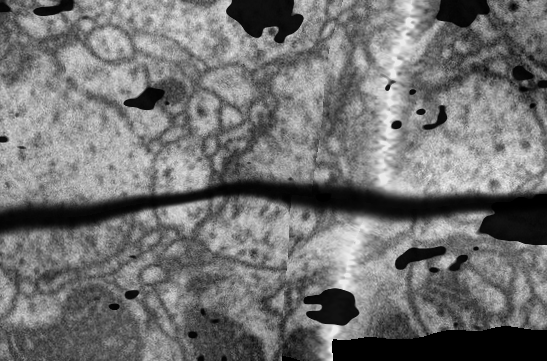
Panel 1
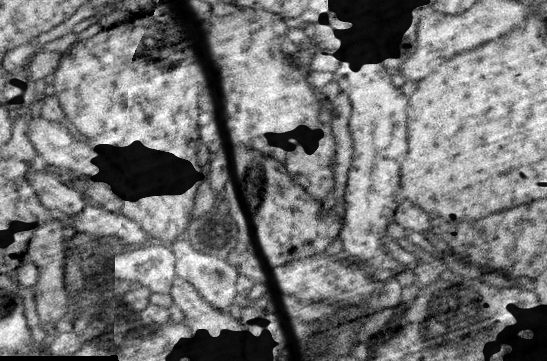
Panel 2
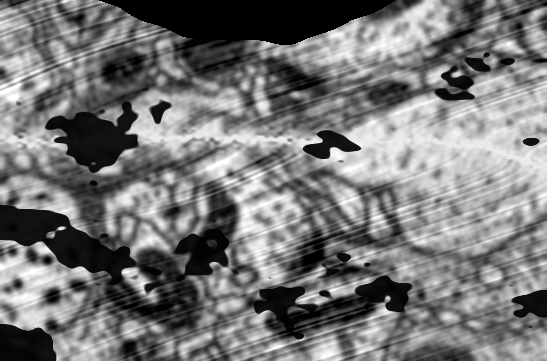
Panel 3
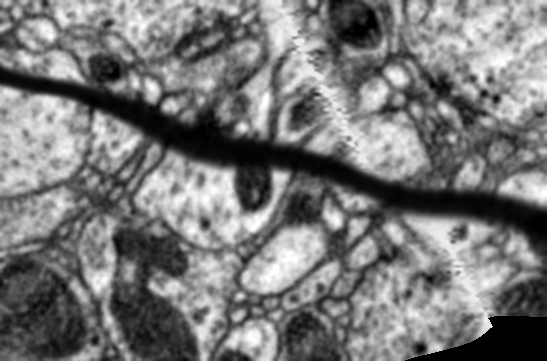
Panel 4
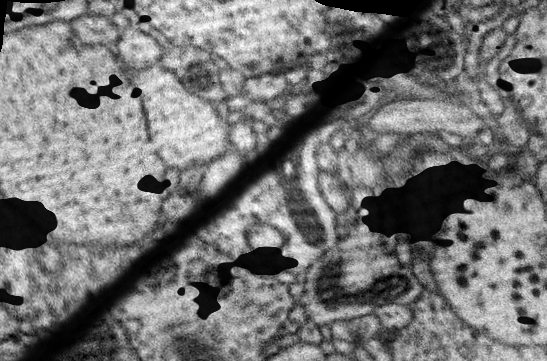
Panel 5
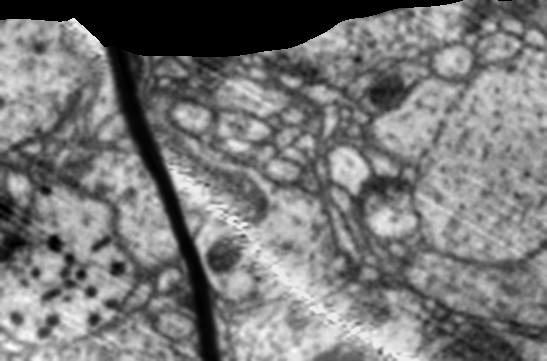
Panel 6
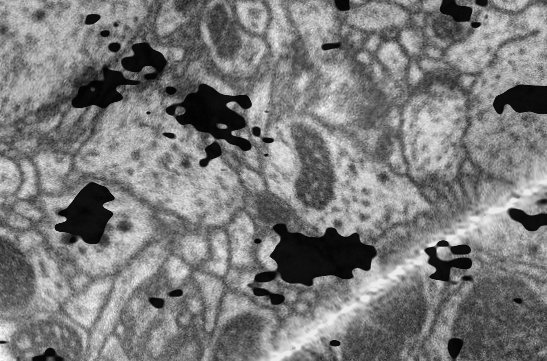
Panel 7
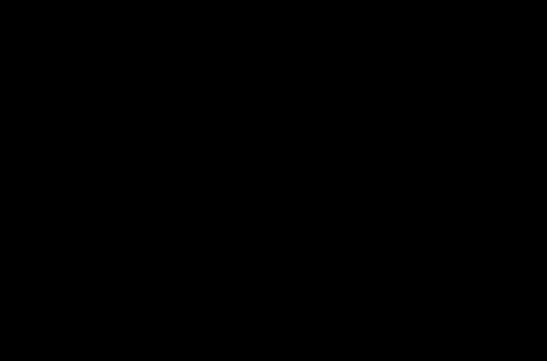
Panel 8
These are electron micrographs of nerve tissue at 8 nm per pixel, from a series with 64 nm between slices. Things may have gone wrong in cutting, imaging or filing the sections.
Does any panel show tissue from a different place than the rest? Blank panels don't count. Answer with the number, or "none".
none

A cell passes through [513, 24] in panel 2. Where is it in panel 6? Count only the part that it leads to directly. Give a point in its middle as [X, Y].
[407, 131]

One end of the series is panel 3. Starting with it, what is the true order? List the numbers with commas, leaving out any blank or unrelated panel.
3, 5, 6, 4, 7, 1, 2

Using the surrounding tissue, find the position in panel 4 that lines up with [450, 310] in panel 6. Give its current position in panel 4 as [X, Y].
[52, 235]

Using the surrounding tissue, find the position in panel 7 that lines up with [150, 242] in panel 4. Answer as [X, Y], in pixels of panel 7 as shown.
[406, 240]

